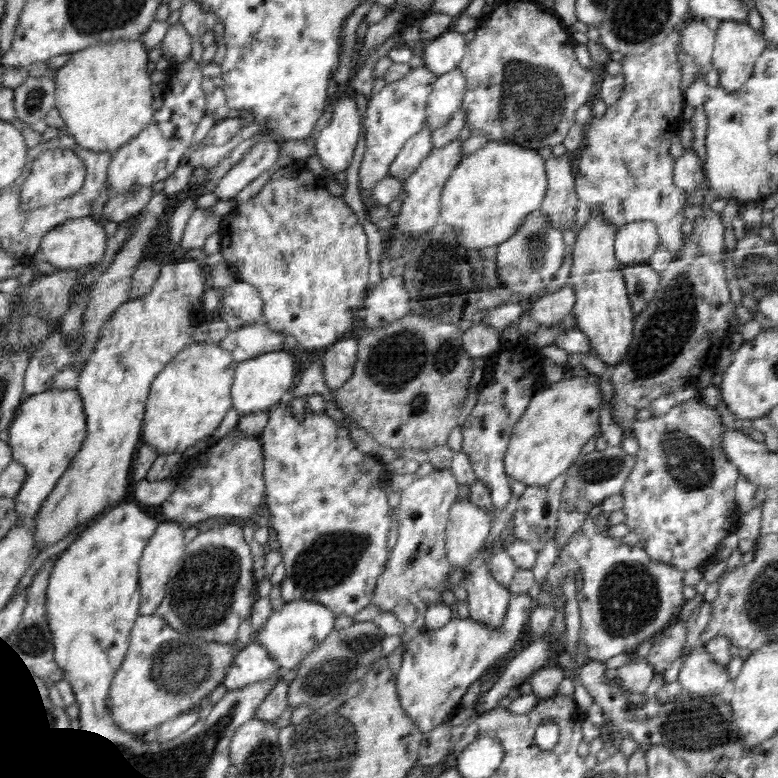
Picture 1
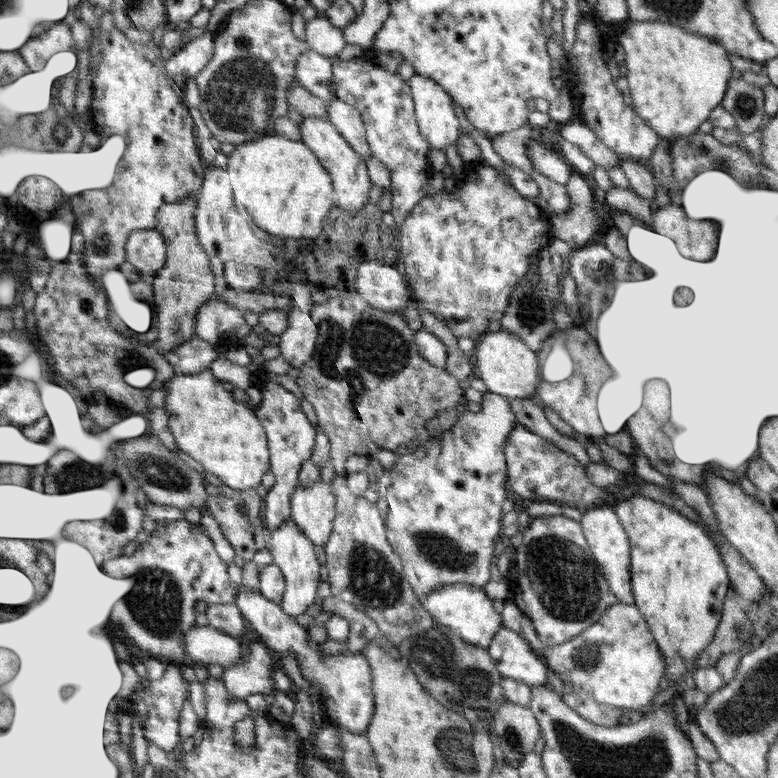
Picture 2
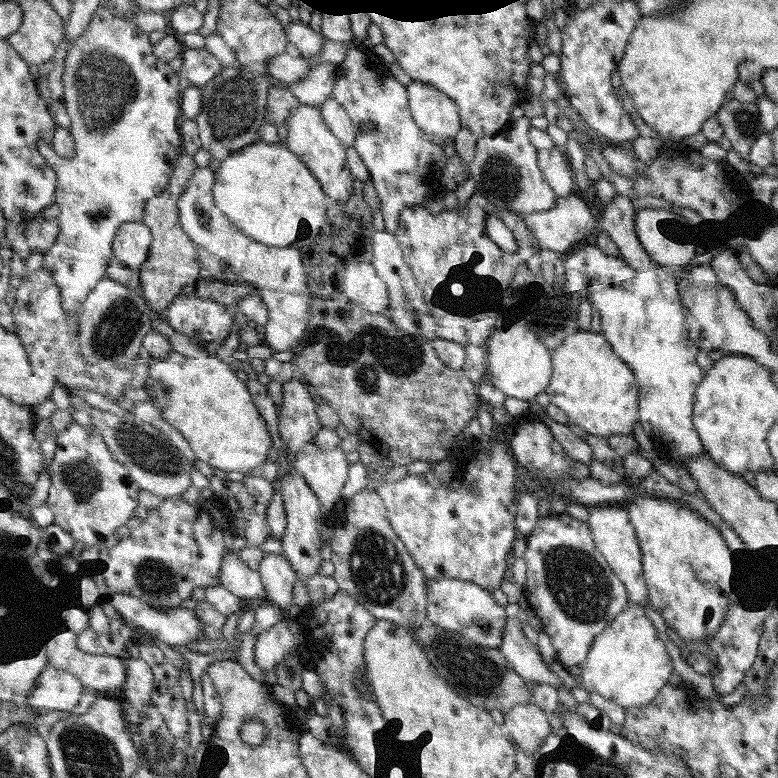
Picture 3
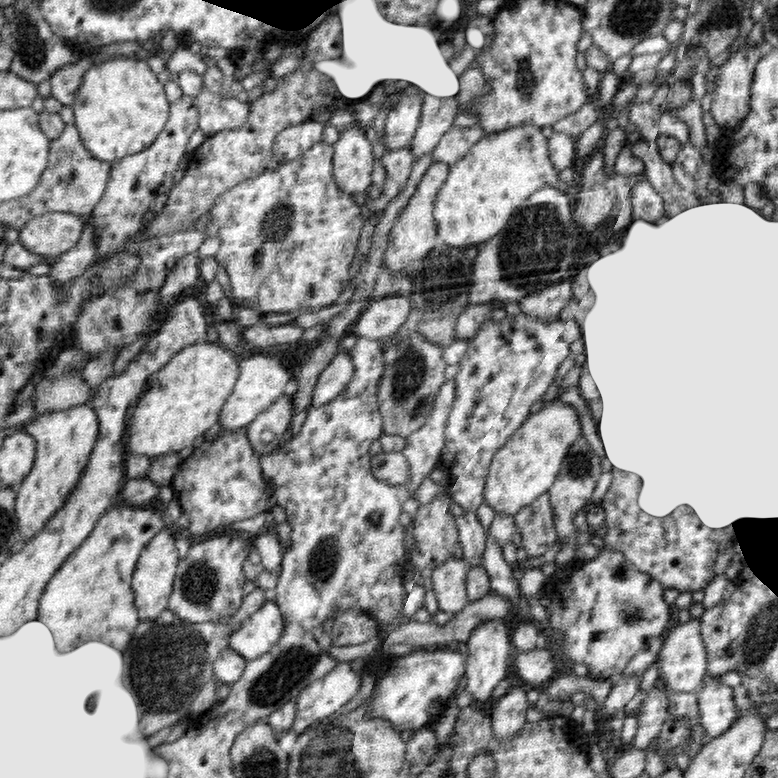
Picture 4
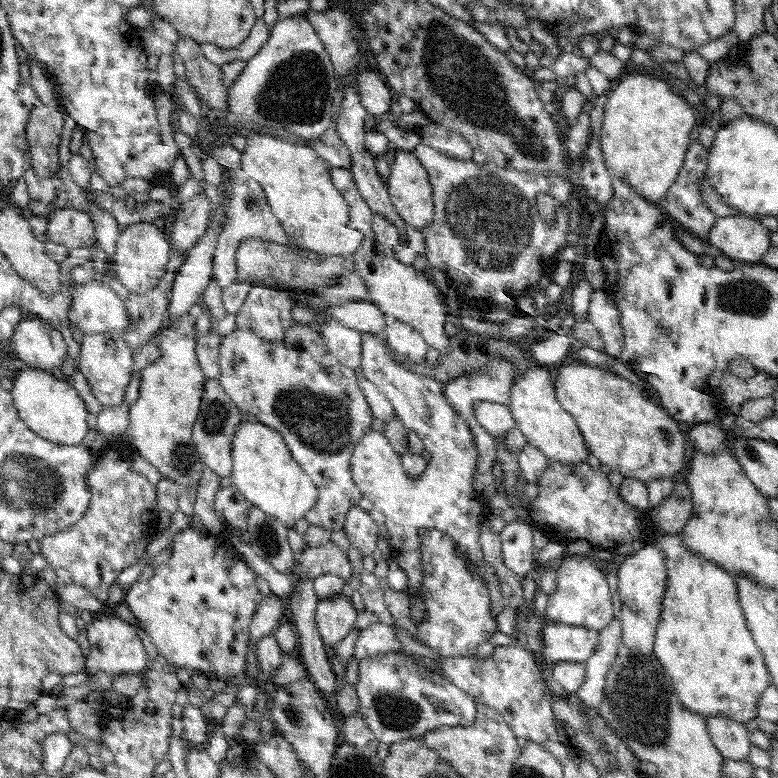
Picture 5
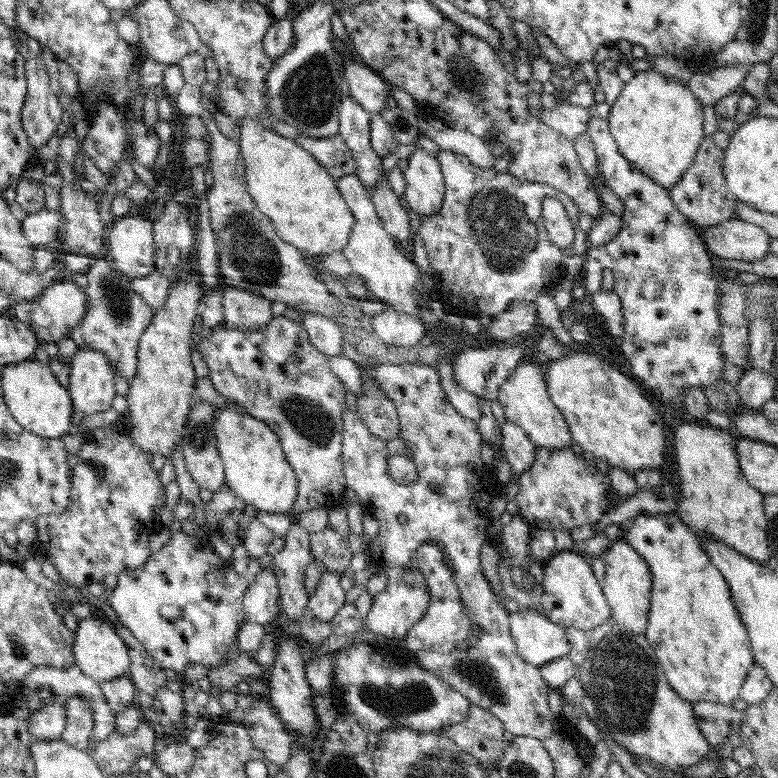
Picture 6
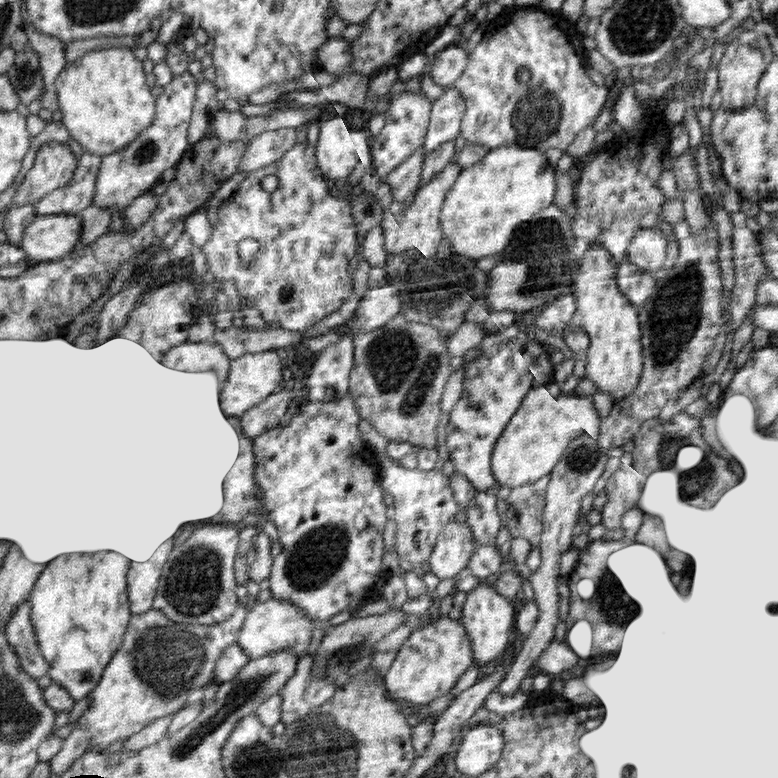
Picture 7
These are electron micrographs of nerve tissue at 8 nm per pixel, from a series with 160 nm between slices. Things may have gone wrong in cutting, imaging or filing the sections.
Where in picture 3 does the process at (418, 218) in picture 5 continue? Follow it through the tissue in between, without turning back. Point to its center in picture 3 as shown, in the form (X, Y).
(437, 117)

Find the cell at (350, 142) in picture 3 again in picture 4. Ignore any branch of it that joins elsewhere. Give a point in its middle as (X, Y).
(398, 163)

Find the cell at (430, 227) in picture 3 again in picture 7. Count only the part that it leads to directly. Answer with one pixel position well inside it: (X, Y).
(305, 236)

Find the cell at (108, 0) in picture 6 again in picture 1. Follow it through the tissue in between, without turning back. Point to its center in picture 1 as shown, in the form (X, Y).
(705, 2)

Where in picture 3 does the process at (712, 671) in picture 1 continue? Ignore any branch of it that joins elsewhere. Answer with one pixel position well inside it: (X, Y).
(57, 690)

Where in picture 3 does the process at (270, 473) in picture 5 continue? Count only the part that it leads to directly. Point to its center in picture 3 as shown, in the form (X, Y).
(199, 394)

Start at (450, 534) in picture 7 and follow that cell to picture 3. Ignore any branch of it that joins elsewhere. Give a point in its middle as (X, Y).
(325, 472)

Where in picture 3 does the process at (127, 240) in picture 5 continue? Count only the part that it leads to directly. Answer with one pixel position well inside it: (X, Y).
(132, 240)

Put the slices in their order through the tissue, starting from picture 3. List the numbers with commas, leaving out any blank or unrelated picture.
3, 2, 1, 7, 4, 6, 5

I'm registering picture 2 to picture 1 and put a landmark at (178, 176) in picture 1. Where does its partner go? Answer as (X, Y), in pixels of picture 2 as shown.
(595, 167)

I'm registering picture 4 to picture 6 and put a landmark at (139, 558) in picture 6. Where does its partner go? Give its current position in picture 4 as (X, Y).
(634, 565)

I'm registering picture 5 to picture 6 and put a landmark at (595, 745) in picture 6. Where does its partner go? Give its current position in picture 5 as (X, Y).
(604, 749)

